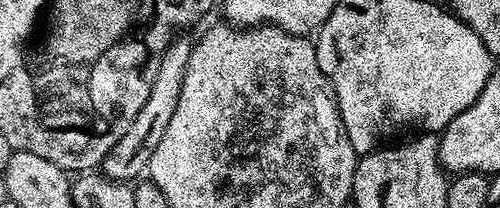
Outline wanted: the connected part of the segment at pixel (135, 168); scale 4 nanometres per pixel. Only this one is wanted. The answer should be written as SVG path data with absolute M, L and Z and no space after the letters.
M177 35L166 47L154 75L150 99L146 99L146 107L138 111L138 119L130 123L130 131L126 131L126 135L122 135L122 139L118 139L118 143L114 143L114 147L106 155L102 166L103 176L111 181L132 183L147 170L150 155L154 155L154 147L158 147L162 135L166 135L170 115L174 115L174 107L178 107L178 95L182 93L182 79L186 73L186 63L190 61L193 44L191 36L188 38L188 35Z

